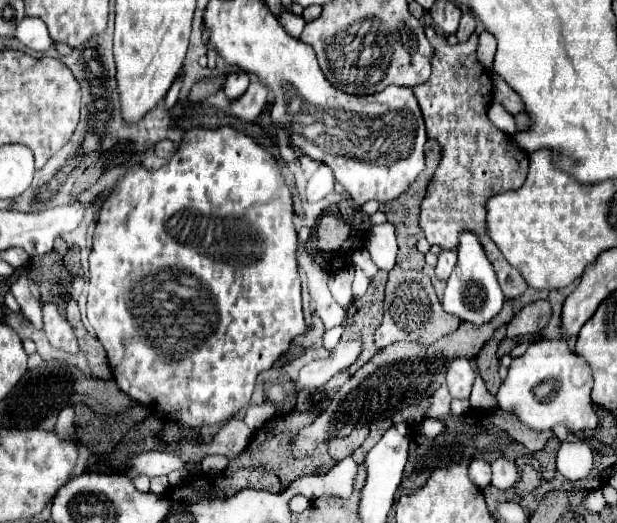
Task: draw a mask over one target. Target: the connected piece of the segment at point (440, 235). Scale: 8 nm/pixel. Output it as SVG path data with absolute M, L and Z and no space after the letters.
M434 27L426 29L426 37L436 51L434 69L430 81L418 85L414 93L426 121L428 137L440 143L444 155L422 201L420 227L428 243L440 245L442 249L456 249L458 229L474 229L474 233L482 237L484 249L492 257L492 265L496 269L505 298L519 297L528 285L518 269L506 263L502 253L498 253L498 249L494 249L494 245L486 241L484 217L486 201L492 195L500 191L518 189L524 183L528 173L528 155L524 155L514 145L510 135L496 129L486 117L486 109L492 101L492 91L488 71L476 61L478 35L472 33L466 43L458 43L452 47L446 45L444 35L438 35Z

